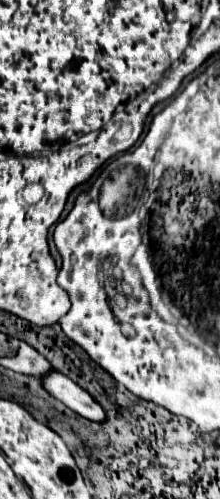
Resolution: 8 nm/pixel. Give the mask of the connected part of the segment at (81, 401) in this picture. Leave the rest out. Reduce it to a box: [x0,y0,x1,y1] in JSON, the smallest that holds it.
[42,371,106,423]

